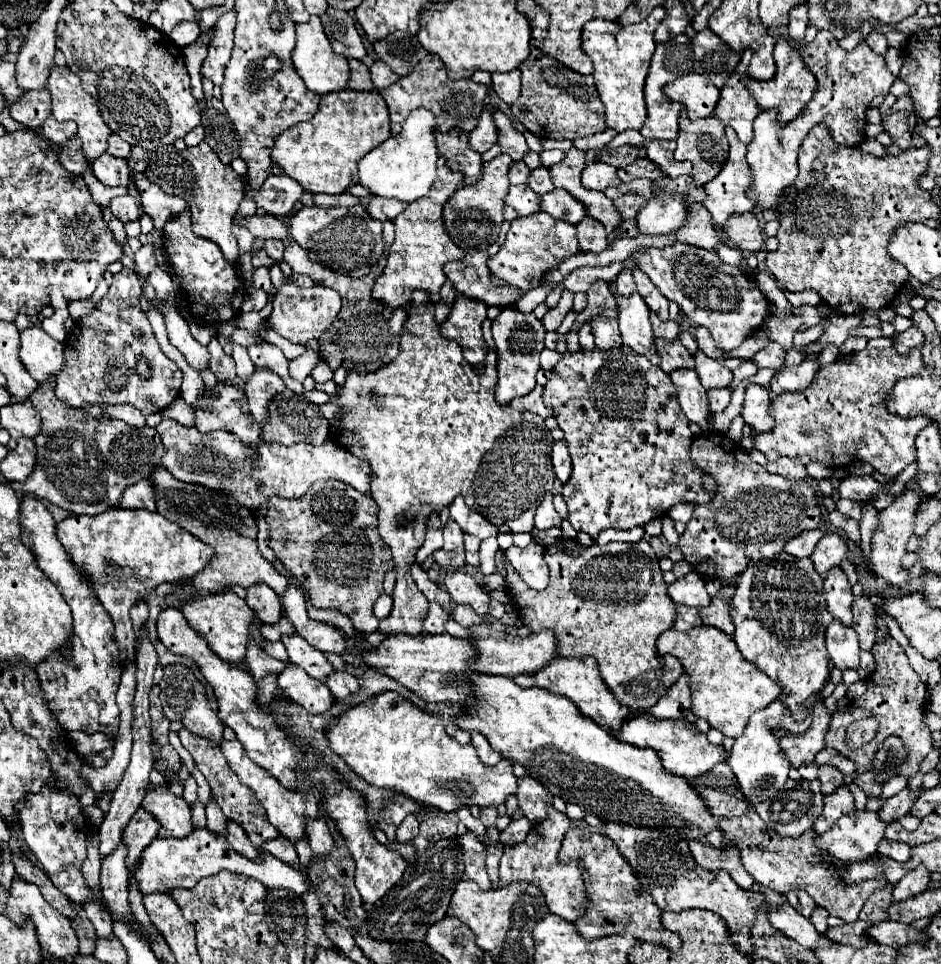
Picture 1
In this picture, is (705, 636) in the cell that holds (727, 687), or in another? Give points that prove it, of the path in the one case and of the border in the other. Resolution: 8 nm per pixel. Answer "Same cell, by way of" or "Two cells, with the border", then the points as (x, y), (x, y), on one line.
Same cell, by way of (712, 662)

